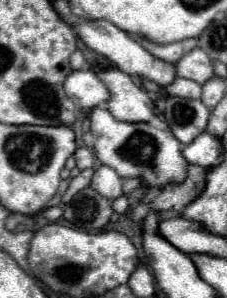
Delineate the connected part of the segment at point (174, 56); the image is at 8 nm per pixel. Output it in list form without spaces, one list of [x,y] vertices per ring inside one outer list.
[[[131,35],[131,37],[137,39],[139,43],[143,43],[149,53],[153,53],[155,57],[169,61],[169,63],[177,63],[185,53],[189,53],[191,49],[197,47],[197,39],[185,39],[185,41],[177,41],[177,43],[169,43],[169,45],[155,45],[155,43],[145,41],[143,37],[135,37],[135,35]]]

